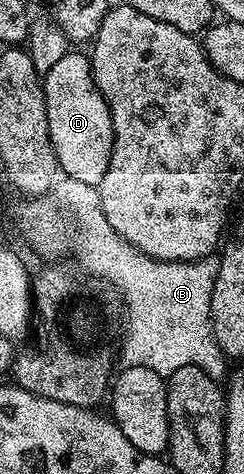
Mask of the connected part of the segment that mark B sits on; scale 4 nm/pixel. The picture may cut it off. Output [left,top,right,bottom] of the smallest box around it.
[17,176,227,382]

